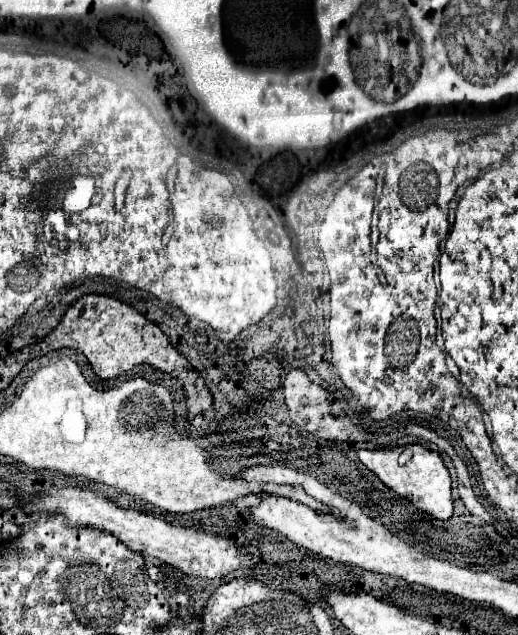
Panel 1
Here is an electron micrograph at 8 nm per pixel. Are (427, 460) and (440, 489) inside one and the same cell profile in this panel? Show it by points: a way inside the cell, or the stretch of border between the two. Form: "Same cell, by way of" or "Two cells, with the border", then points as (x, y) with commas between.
Same cell, by way of (427, 477)

